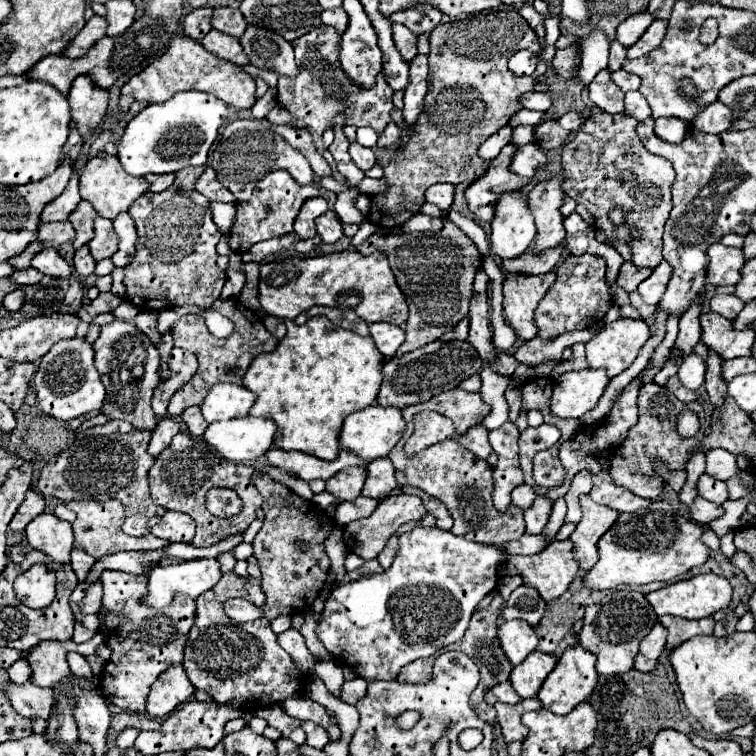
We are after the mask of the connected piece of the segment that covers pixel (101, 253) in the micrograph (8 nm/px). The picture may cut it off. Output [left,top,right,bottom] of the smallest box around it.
[88,216,118,262]

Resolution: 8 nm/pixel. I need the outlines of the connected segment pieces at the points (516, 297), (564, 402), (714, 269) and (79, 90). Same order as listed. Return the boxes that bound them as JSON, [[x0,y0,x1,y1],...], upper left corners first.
[[504,272,556,342],[552,368,608,418],[706,244,746,286],[68,74,108,138]]

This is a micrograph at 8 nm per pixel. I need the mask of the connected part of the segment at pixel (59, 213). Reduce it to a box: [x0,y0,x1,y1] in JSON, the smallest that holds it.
[42,172,82,222]

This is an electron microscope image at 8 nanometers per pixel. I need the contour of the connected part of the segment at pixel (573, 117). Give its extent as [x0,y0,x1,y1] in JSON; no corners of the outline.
[558,112,582,130]

